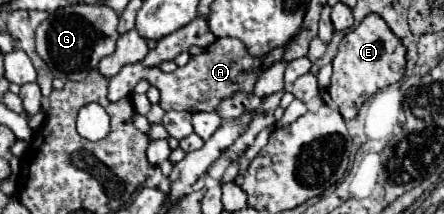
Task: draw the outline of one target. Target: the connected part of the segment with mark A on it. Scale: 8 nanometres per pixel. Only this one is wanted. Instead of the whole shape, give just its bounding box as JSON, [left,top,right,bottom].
[108,37,264,113]

